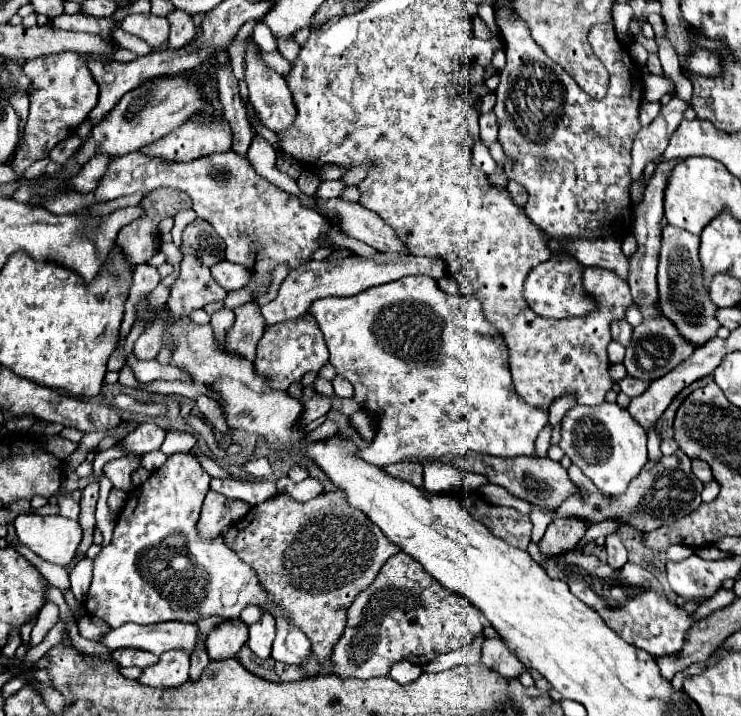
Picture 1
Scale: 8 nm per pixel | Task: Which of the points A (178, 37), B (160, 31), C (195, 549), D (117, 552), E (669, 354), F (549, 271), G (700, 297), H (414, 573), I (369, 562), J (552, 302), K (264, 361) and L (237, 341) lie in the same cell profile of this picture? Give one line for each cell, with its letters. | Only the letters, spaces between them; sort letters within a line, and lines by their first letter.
A
B
C D
E
F J
G
H
I
K
L

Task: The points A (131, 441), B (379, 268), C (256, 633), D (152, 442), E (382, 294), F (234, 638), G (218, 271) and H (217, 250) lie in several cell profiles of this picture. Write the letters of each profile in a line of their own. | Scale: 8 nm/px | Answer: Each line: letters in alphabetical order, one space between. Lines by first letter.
A D
B
C
E
F
G
H

